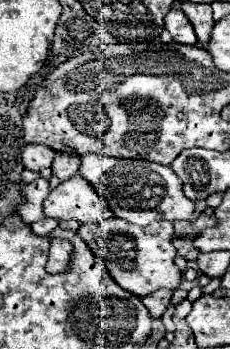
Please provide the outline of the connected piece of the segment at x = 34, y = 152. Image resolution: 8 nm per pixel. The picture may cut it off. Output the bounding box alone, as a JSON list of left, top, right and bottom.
[22,144,54,170]

